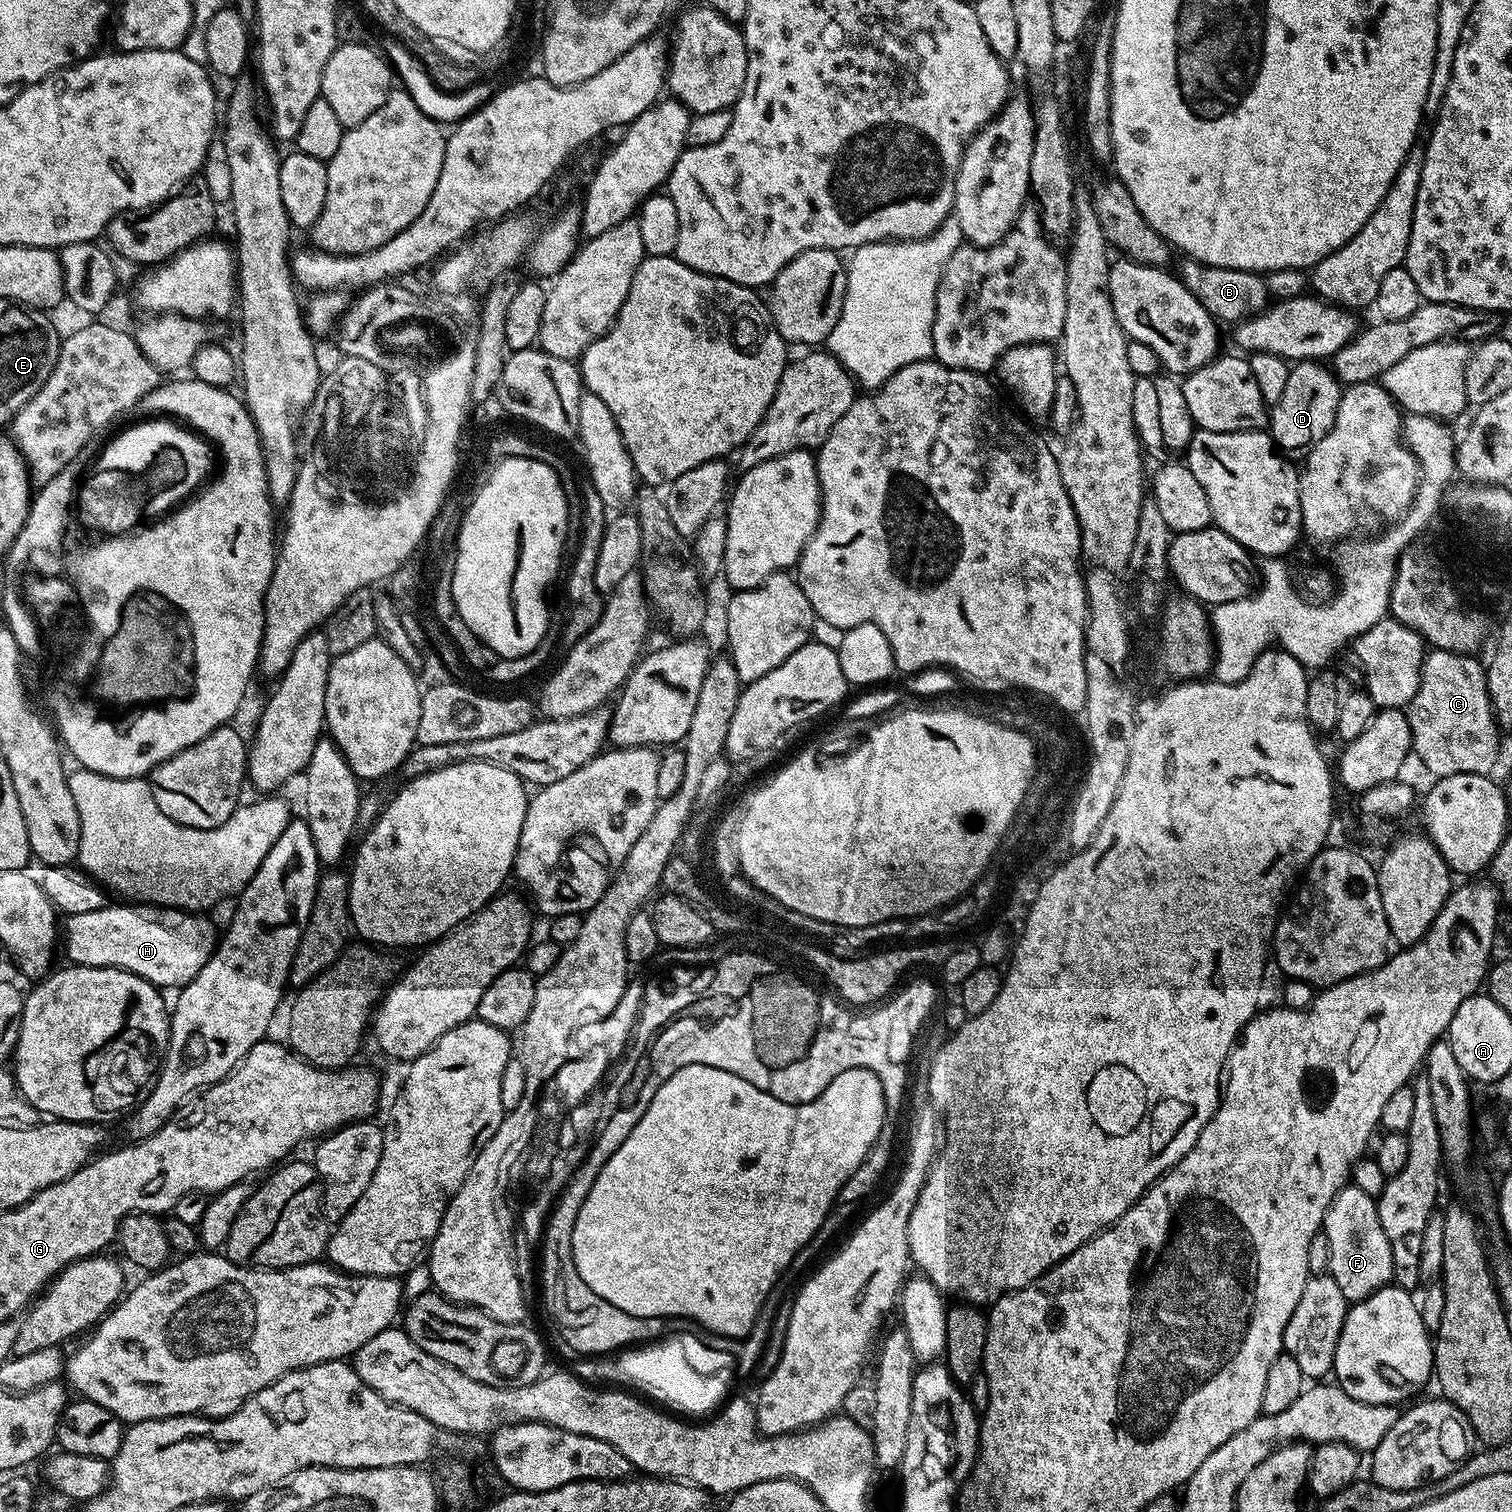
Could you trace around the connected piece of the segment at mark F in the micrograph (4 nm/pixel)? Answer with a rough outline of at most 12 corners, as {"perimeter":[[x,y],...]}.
{"perimeter":[[1345,1186],[1330,1202],[1327,1275],[1349,1302],[1394,1280],[1374,1197]]}

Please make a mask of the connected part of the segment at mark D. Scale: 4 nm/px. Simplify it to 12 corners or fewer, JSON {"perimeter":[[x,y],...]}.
{"perimeter":[[1327,363],[1288,369],[1270,435],[1303,461],[1334,426],[1342,385]]}

